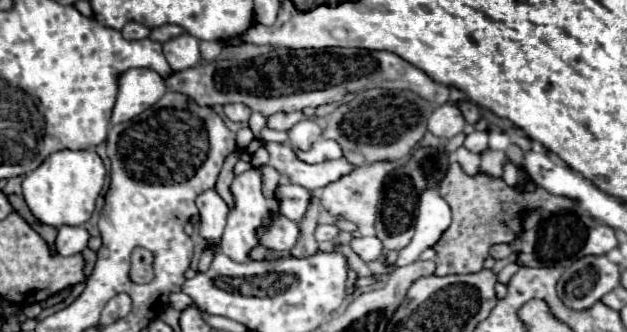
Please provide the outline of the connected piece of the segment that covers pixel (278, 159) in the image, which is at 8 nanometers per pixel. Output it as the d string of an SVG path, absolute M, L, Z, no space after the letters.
M268 143L266 145L270 153L268 165L272 165L286 181L302 185L306 189L318 189L324 187L338 177L352 171L354 165L350 165L344 157L336 161L324 161L324 163L302 163L302 159L296 157L290 145L286 143Z

